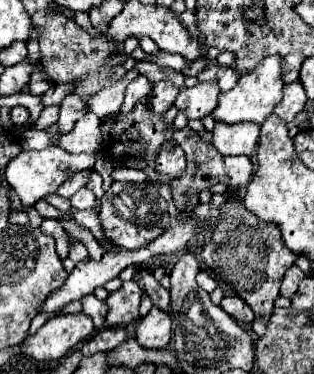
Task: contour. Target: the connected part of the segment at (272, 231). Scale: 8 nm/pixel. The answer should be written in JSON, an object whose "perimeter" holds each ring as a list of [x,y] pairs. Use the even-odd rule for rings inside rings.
{"perimeter":[[[229,189],[229,193],[231,201],[221,205],[219,221],[209,233],[201,259],[213,275],[221,275],[223,283],[233,287],[233,291],[253,309],[253,331],[263,337],[271,319],[271,311],[275,307],[273,301],[279,295],[279,283],[283,281],[285,271],[295,263],[297,257],[285,247],[275,225],[259,221],[255,215],[251,215],[251,211],[243,207],[241,201],[237,201],[233,189]]]}

